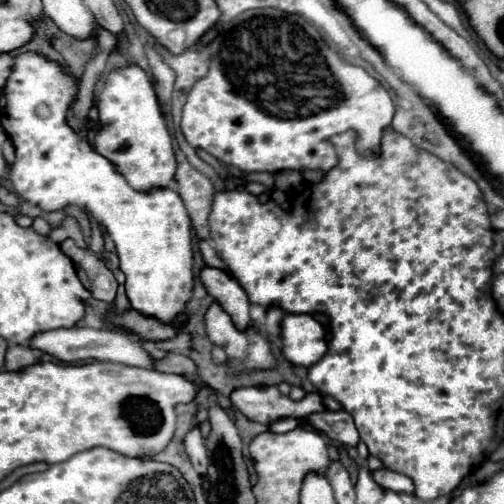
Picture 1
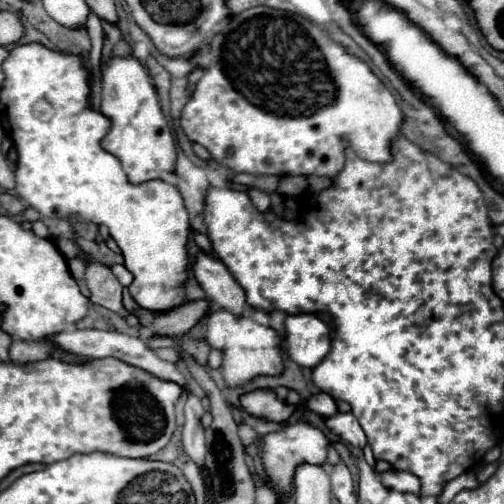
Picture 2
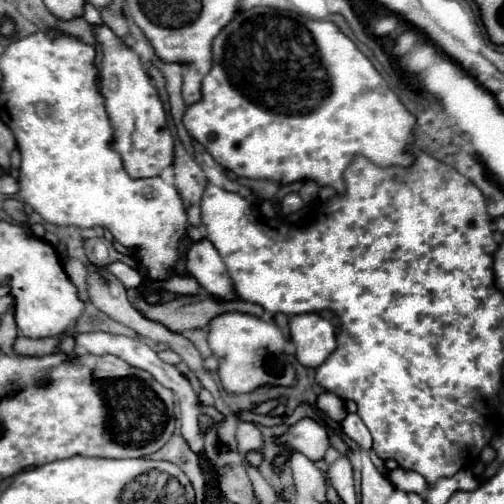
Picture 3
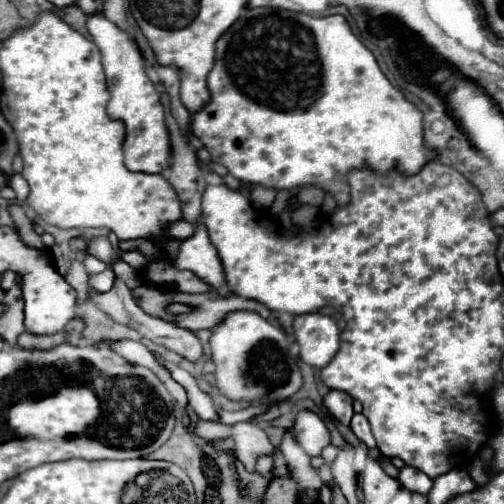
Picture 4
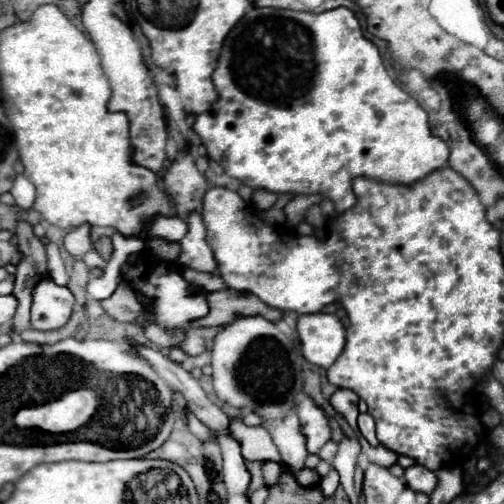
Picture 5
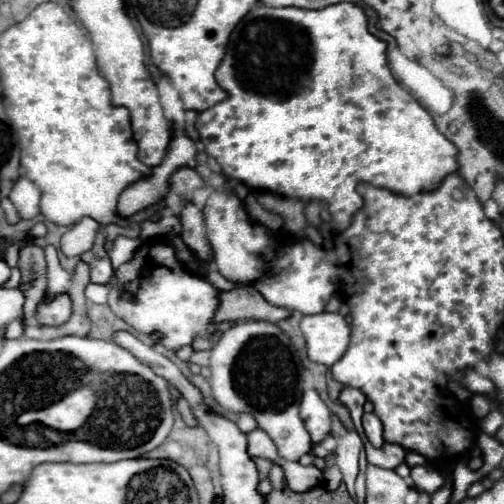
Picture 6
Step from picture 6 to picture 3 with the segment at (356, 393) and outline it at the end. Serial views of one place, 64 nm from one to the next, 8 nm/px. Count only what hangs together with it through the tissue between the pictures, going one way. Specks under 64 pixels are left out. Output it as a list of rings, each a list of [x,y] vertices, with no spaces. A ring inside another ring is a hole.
[[[322,392],[322,394],[318,396],[318,400],[316,400],[316,406],[318,406],[326,416],[330,416],[330,418],[336,420],[336,422],[340,422],[340,420],[346,416],[344,402],[342,402],[336,394],[332,394],[332,392]]]

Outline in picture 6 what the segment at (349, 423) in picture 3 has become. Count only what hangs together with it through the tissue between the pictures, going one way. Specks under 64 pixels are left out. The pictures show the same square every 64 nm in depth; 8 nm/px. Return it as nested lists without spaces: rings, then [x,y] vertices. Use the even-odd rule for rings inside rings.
[[[364,414],[364,416],[362,416],[362,426],[364,426],[366,438],[370,440],[370,444],[372,444],[374,448],[380,448],[380,446],[384,444],[380,420],[378,420],[374,414]]]

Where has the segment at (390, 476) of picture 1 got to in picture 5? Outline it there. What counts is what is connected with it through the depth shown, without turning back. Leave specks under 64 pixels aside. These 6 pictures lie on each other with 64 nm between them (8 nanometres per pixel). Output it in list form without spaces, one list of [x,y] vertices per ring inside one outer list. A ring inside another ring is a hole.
[[[418,464],[404,470],[404,480],[408,488],[412,488],[414,492],[422,492],[422,494],[430,494],[438,482],[434,472],[428,472],[426,468],[420,468]]]

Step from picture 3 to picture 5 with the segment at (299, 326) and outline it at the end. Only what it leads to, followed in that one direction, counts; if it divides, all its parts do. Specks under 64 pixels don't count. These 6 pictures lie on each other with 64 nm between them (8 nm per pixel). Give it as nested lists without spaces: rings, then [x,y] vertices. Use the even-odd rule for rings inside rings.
[[[304,314],[298,318],[302,354],[310,364],[328,368],[344,348],[344,328],[334,314]]]

